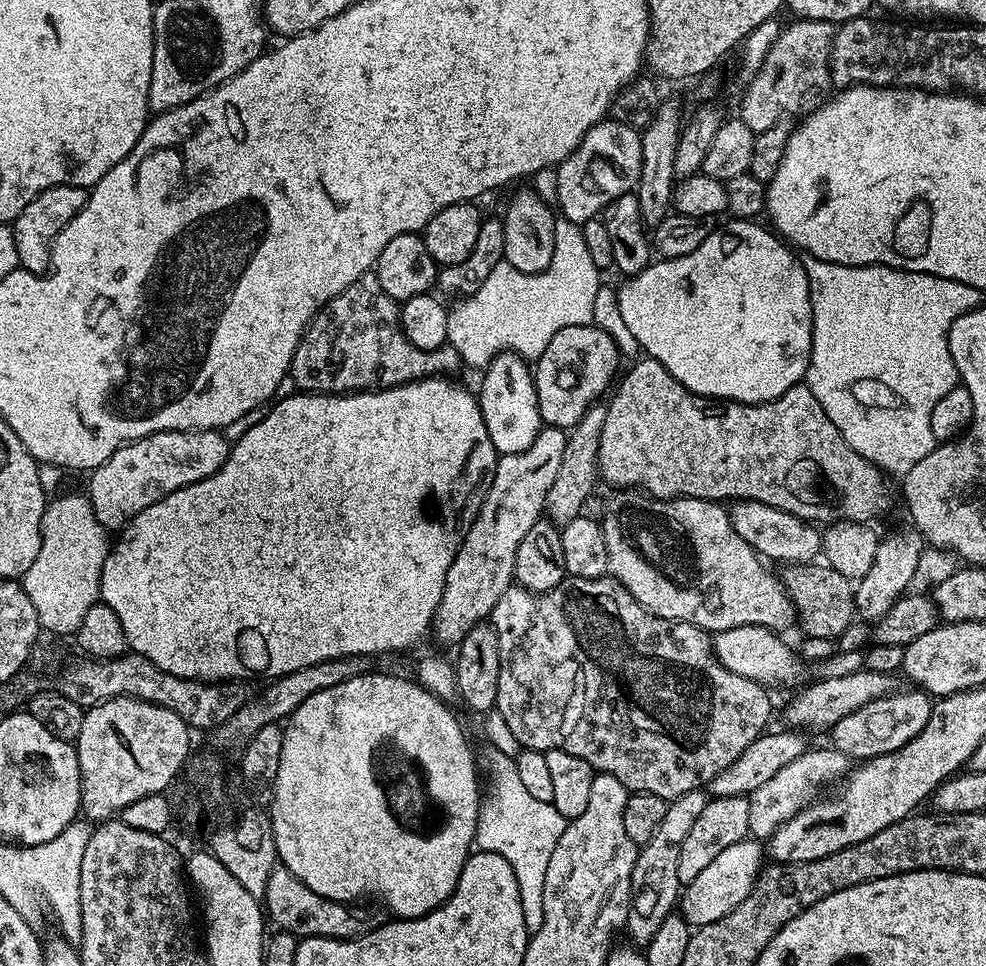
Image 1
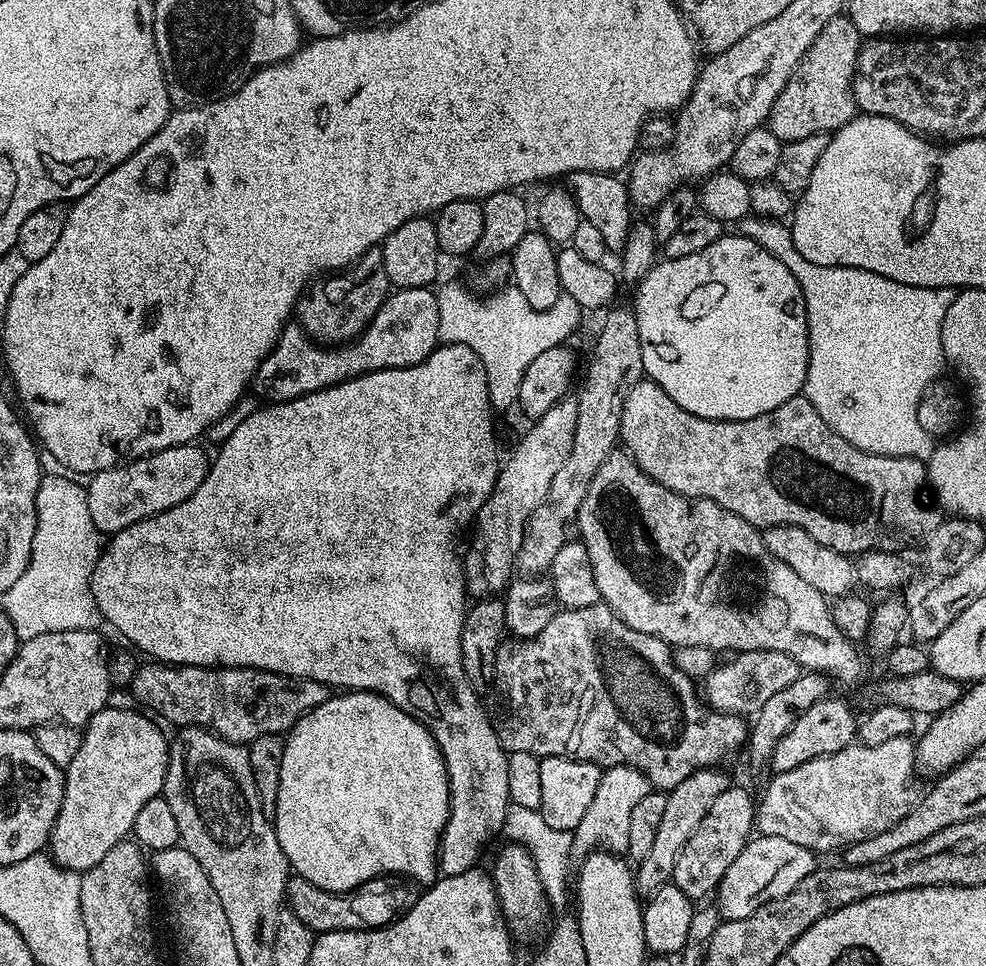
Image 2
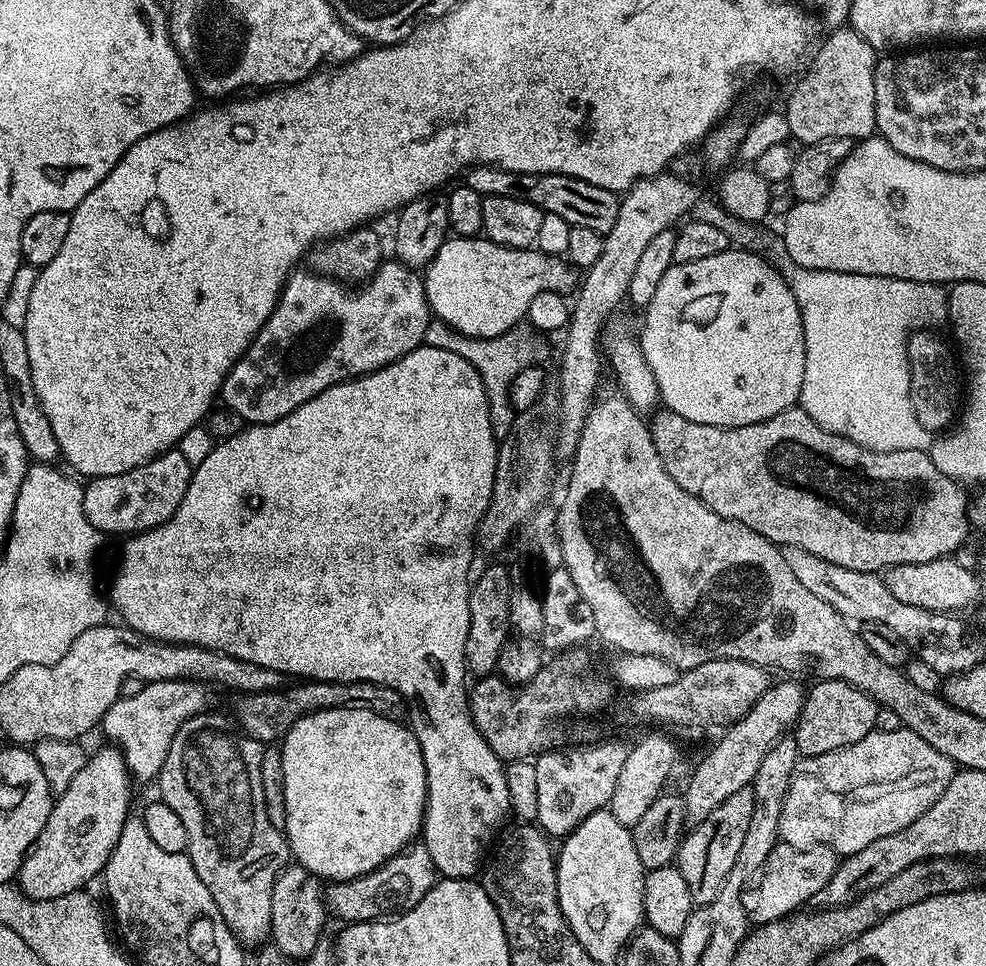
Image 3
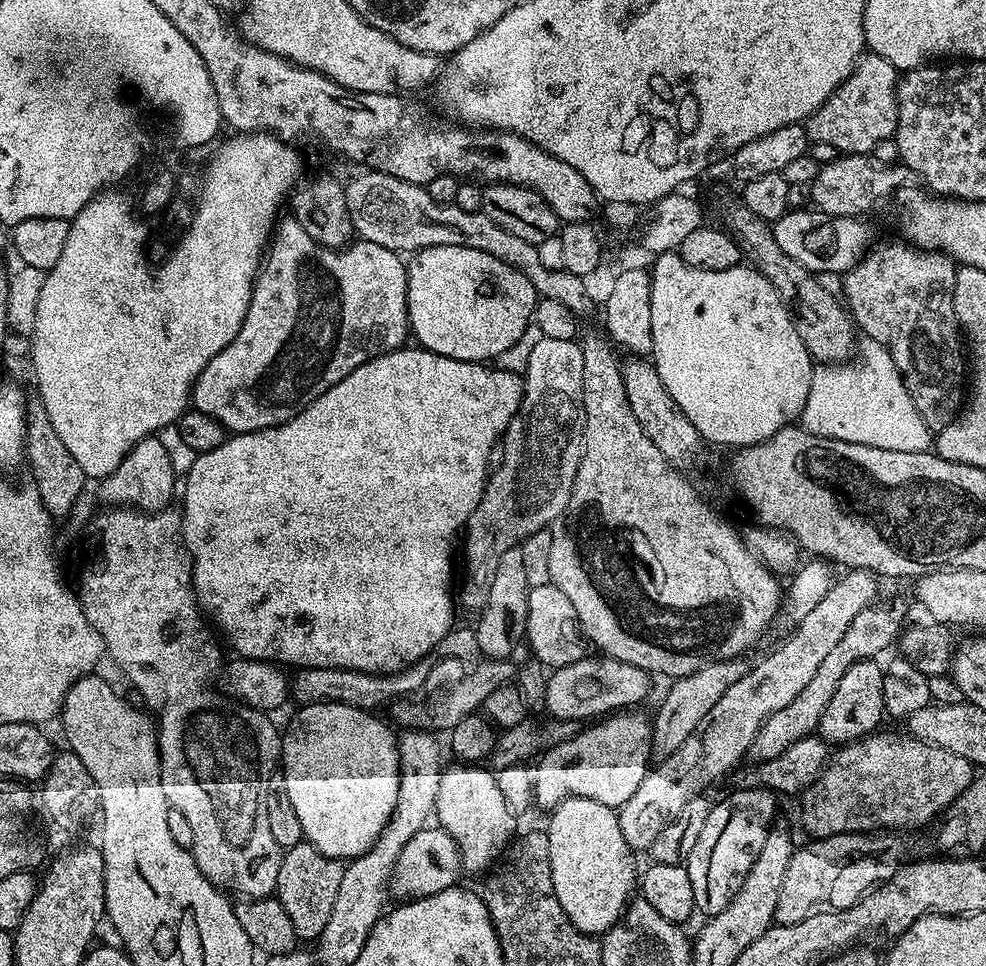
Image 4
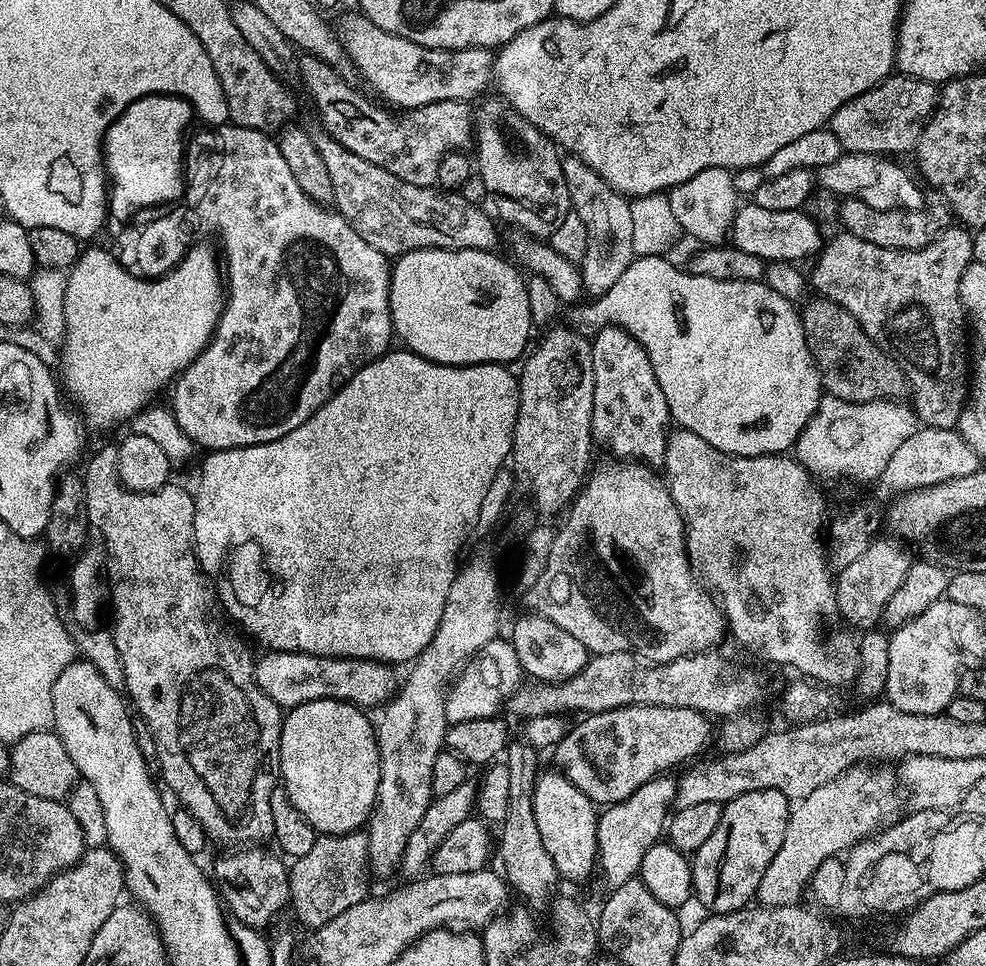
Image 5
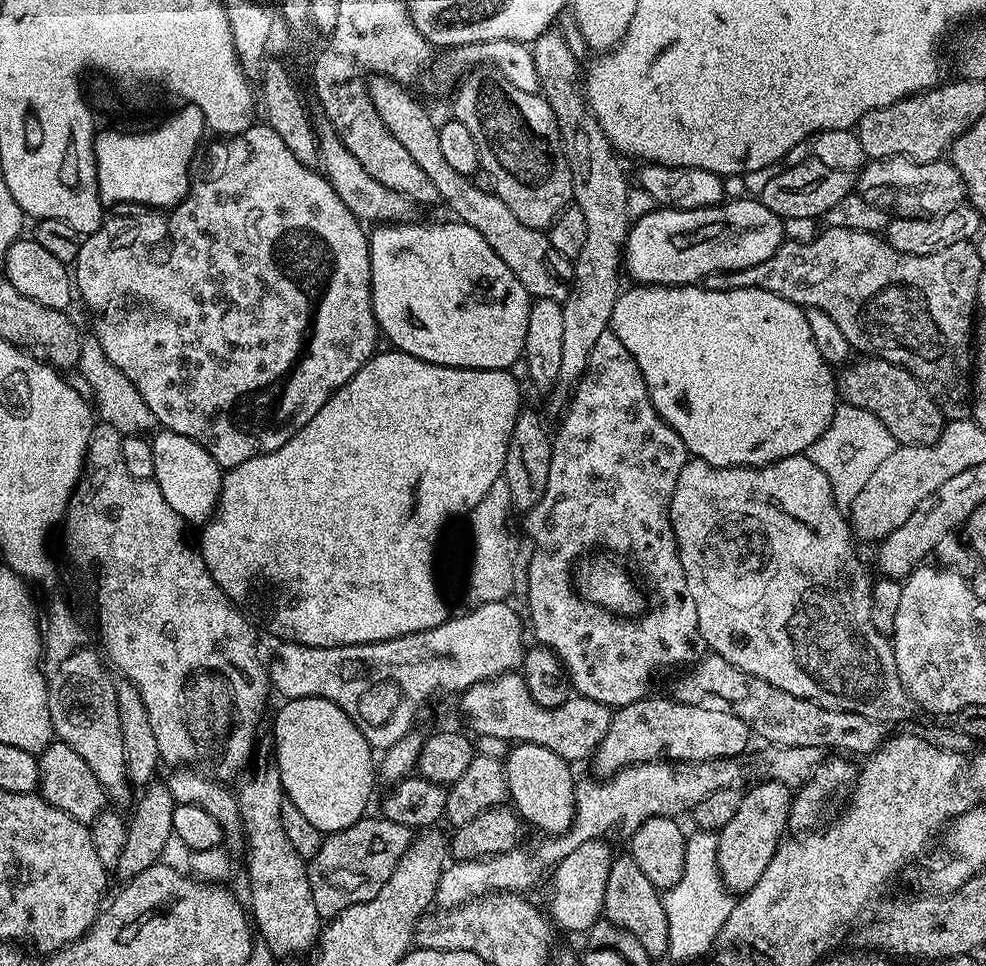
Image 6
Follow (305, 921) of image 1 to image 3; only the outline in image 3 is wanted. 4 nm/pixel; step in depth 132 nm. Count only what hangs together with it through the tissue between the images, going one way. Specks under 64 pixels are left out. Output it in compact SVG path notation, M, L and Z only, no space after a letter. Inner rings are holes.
M413 842L397 856L353 880L337 880L324 888L324 902L329 913L348 924L361 924L367 920L391 917L407 912L436 885L438 873L430 850L422 842Z

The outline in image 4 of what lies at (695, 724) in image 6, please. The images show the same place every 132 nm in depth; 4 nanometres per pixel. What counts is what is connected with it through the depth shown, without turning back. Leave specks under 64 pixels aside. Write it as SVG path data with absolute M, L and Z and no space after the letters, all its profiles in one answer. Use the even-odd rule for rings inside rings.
M621 710L606 715L581 727L576 735L558 746L549 748L535 761L532 773L532 797L535 807L551 810L557 808L566 798L577 796L590 798L594 802L602 802L602 806L619 810L626 802L630 802L634 790L642 786L642 778L647 774L652 759L652 720L649 717L644 717L640 710Z

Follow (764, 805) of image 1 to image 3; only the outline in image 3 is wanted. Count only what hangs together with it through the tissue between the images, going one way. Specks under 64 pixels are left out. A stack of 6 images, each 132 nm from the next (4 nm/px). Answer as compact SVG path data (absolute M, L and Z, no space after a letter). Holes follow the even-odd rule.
M902 726L889 732L873 730L862 738L862 742L799 761L782 806L779 839L795 848L825 844L841 857L849 856L870 846L870 842L878 842L878 838L886 838L886 834L910 826L910 822L926 814L926 810L942 798L942 790L950 786L952 775L957 770L957 765L946 758L946 754L938 754L930 742L922 742L922 738L908 728Z

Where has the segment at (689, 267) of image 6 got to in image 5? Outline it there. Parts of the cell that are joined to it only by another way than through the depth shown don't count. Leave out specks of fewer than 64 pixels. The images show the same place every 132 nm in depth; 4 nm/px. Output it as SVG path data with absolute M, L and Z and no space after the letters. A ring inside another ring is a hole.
M748 202L740 206L733 219L730 235L731 247L746 250L746 254L754 254L754 258L765 262L786 260L801 262L809 256L815 257L822 247L820 240L821 225L811 220L802 210L787 212L786 210L762 210L762 206Z

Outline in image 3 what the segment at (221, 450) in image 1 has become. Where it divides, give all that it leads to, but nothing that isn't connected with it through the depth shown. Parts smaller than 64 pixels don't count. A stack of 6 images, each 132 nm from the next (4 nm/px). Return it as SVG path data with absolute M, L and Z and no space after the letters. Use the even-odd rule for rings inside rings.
M169 450L142 466L134 466L134 470L126 470L126 474L91 477L83 485L84 513L90 526L97 528L101 534L108 535L109 532L119 538L156 528L178 510L186 494L186 486L190 486L192 469L180 451Z

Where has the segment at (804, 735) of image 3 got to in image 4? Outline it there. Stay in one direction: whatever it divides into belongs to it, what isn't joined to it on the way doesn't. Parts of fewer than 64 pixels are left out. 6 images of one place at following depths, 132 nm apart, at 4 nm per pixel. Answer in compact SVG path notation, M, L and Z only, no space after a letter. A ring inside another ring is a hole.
M875 659L860 660L850 666L844 673L838 690L826 706L822 714L818 735L821 740L832 746L851 746L875 733L880 719L885 719L886 713L882 702L882 682L885 669L880 668Z

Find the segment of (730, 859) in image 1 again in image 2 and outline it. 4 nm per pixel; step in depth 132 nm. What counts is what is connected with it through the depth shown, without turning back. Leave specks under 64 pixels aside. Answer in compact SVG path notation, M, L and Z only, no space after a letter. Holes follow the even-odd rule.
M753 835L748 845L734 858L730 870L720 879L720 886L714 893L714 904L719 911L719 919L737 920L750 918L766 902L782 898L802 882L818 867L817 853L806 846L798 846L798 842L790 842L786 838Z

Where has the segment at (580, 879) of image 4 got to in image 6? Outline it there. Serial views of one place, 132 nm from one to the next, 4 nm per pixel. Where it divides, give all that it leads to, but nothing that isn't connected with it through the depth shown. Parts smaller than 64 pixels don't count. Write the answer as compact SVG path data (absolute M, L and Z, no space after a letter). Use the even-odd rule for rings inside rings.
M522 743L509 747L503 761L510 804L521 821L525 825L533 824L540 834L563 834L572 825L576 813L576 780L574 775L572 776L573 765L558 758L554 750L546 750L546 746Z

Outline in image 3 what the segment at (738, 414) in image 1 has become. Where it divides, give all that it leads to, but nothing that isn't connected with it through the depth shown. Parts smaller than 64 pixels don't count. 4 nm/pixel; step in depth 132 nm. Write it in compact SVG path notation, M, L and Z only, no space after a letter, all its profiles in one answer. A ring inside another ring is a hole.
M793 406L782 410L778 414L774 414L774 418L766 418L762 422L754 422L750 426L738 426L737 428L723 428L722 426L706 426L698 422L690 422L690 418L682 418L682 414L674 414L667 410L660 410L651 417L650 427L652 429L652 441L658 450L658 458L662 458L662 466L666 466L666 474L670 474L670 478L674 478L674 482L678 482L678 486L682 486L682 490L686 490L686 494L694 494L706 506L710 506L710 510L714 510L714 514L722 514L722 518L727 520L737 520L746 526L750 526L750 530L754 530L758 534L762 534L762 538L766 538L770 543L784 548L798 548L800 550L810 550L810 554L818 554L818 558L826 558L826 562L834 562L834 566L846 566L846 570L862 570L863 572L883 573L889 568L898 566L899 564L921 564L922 562L930 562L931 560L943 560L956 554L956 551L963 546L968 540L968 524L970 528L970 496L967 496L965 489L956 480L951 480L946 474L942 474L942 470L938 470L938 466L934 466L931 455L928 452L919 452L918 450L894 450L893 452L875 452L869 448L858 446L858 442L850 442L846 438L842 438L838 434L834 434L830 430L822 430L822 426L818 426L818 422L814 422L814 418L810 418L810 414L806 414L804 409L799 406Z

